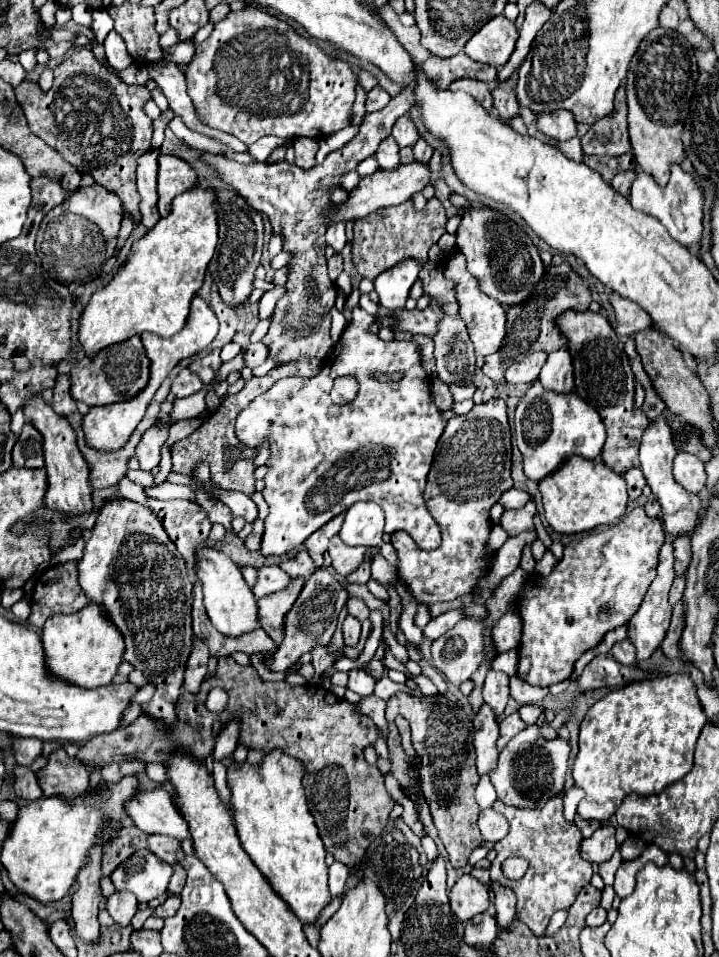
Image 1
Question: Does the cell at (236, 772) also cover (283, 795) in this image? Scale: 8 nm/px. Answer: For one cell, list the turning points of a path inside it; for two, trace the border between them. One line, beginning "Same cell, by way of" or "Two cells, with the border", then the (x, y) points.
Same cell, by way of (271, 798)

